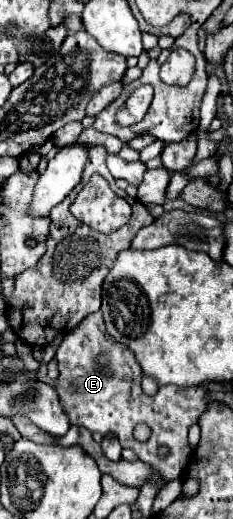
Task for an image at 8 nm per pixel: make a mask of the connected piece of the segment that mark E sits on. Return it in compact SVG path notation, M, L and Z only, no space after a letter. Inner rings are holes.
M101 312L89 314L69 336L63 336L55 358L59 362L57 392L71 424L103 436L115 434L123 448L131 448L145 464L161 472L165 484L181 476L191 456L187 430L207 408L205 388L165 386L155 396L145 396L141 390L141 366L133 360L133 352L129 352L125 344L113 340L113 336L105 332ZM137 424L147 424L151 428L147 442L137 442L133 438ZM163 446L169 450L167 456L159 456L159 448Z

